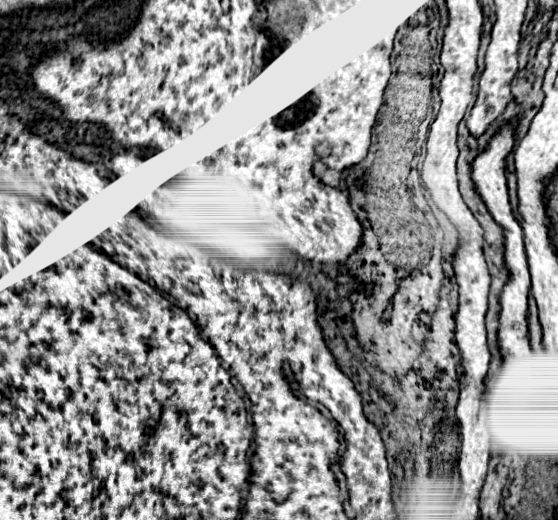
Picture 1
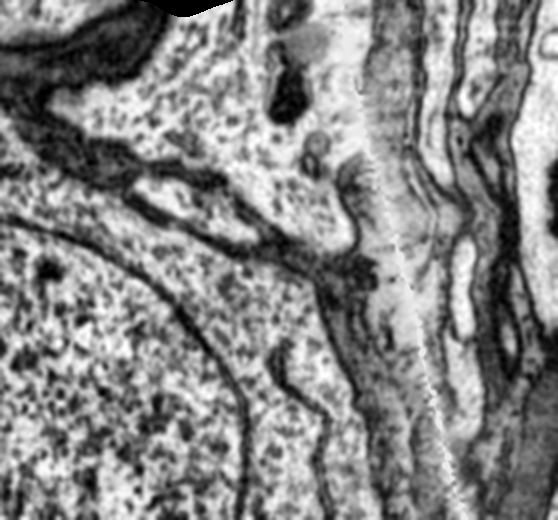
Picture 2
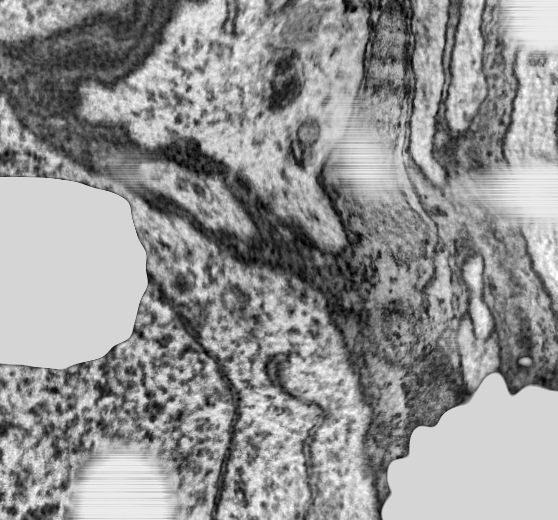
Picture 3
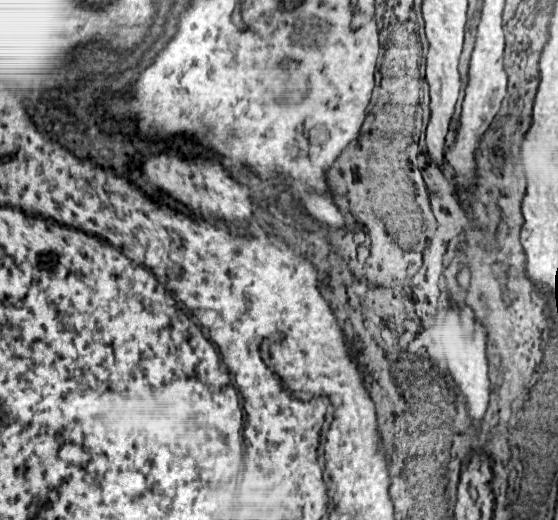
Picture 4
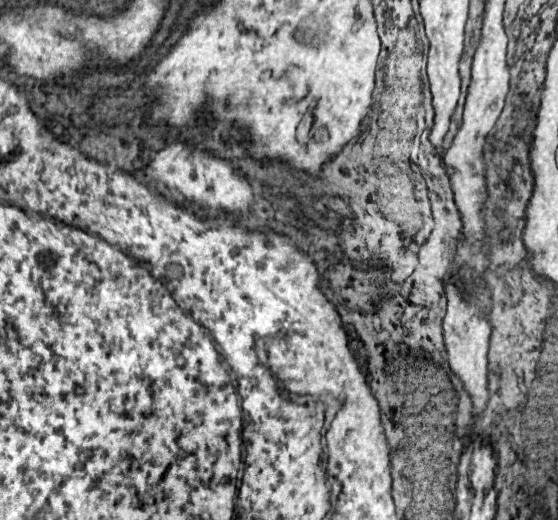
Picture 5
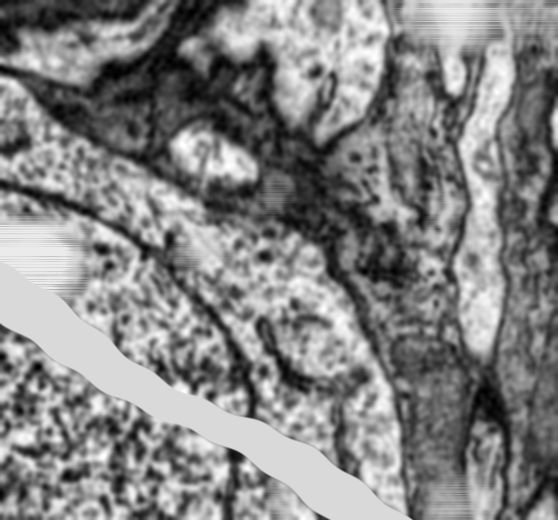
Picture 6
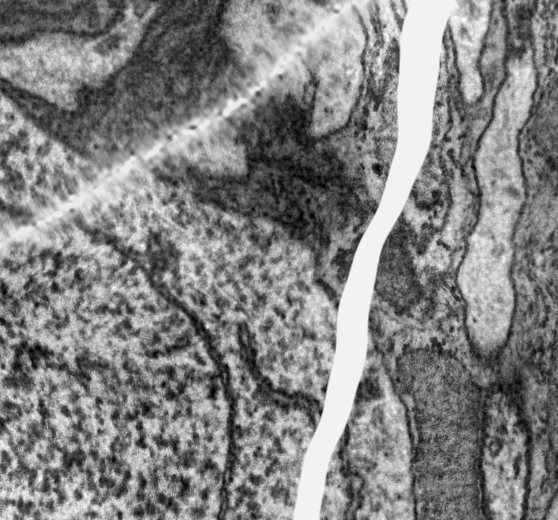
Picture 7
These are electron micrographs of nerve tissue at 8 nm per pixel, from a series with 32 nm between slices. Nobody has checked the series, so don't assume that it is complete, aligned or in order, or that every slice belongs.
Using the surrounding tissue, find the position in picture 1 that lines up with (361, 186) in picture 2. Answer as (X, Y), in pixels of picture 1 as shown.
(362, 187)

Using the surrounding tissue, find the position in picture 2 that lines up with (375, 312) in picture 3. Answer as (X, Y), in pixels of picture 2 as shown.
(364, 306)

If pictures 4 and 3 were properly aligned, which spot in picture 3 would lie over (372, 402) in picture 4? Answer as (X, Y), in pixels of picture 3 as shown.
(374, 406)

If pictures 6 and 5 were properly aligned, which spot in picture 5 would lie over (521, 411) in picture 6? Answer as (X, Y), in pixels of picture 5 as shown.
(513, 423)

